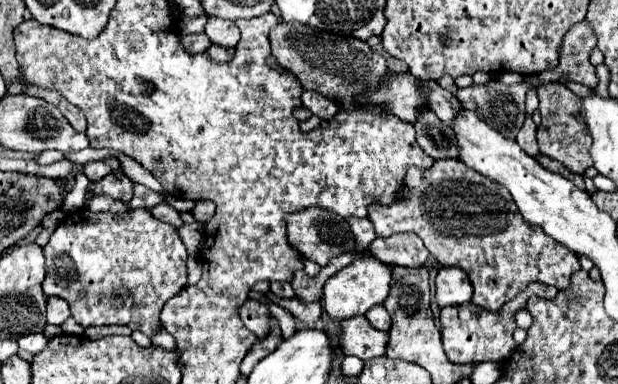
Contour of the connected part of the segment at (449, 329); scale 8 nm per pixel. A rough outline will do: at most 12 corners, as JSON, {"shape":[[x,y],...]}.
{"shape":[[531,282],[497,314],[441,308],[441,340],[457,364],[503,364],[517,348],[513,314],[557,290]]}

